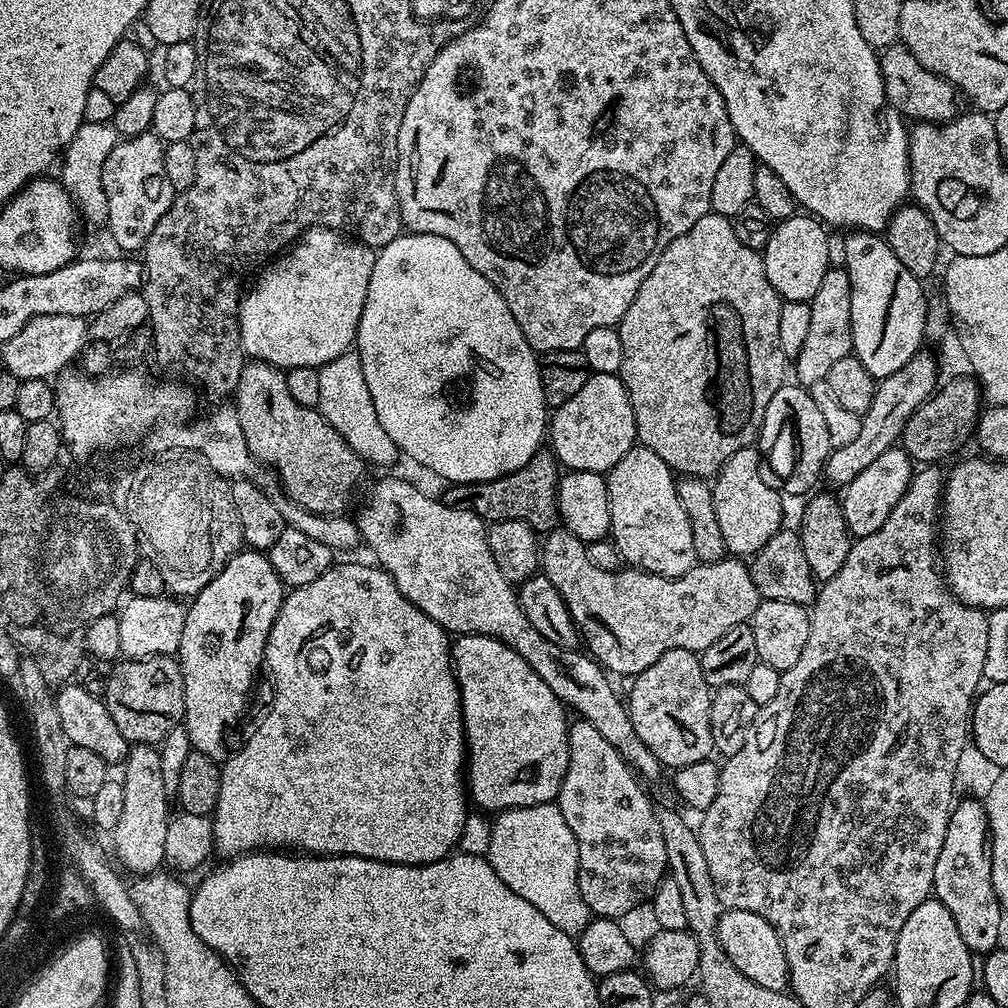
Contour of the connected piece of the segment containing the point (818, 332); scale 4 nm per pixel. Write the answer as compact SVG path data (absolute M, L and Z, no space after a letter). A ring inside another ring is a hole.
M829 267L818 286L818 294L810 301L810 335L800 355L795 357L795 379L801 385L811 386L819 380L827 380L834 362L853 355L852 327L850 326L850 278L844 268Z

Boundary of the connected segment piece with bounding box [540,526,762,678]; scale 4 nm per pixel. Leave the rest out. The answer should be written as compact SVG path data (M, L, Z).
M556 526L548 534L545 540L543 537L540 548L542 574L555 586L558 594L562 594L568 612L581 629L592 628L595 624L601 628L601 632L596 628L590 629L584 640L588 643L587 651L612 674L617 672L620 676L634 678L639 672L646 670L646 666L654 666L654 662L658 662L658 658L662 658L666 650L681 648L697 654L704 652L706 646L710 646L710 642L718 642L718 638L722 638L726 630L751 621L754 610L762 599L756 589L751 567L740 558L725 558L714 564L697 562L681 576L659 576L631 566L611 572L598 570L598 566L594 566L594 562L586 558L585 541L578 539L567 528Z

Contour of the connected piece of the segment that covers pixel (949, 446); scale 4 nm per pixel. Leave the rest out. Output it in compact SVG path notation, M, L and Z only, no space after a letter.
M971 375L956 376L939 385L931 398L906 422L902 447L920 466L932 466L944 460L959 444L964 444L975 433L976 421L982 411L982 389Z

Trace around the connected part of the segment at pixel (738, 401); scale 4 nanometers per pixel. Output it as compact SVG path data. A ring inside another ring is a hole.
M711 211L698 218L686 234L674 238L670 246L658 258L654 270L642 282L638 294L634 294L634 302L626 310L626 314L620 320L618 331L622 338L622 366L618 373L622 383L626 386L626 394L630 398L630 406L634 410L634 422L636 423L636 438L643 447L654 450L662 462L671 466L673 473L686 476L699 476L712 478L720 473L724 464L738 450L755 445L760 435L760 427L766 414L766 406L770 406L770 398L781 386L786 383L784 376L784 363L786 357L782 346L778 342L778 314L780 313L781 298L770 286L764 269L764 257L761 253L750 250L734 235L734 226L727 216L719 216Z

